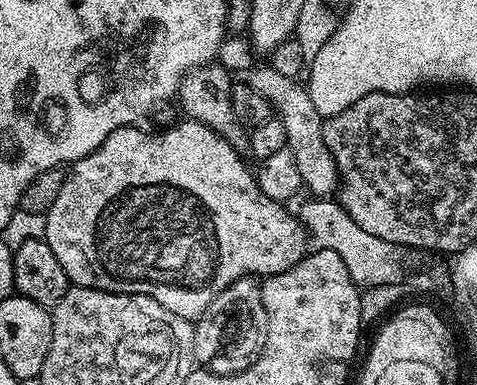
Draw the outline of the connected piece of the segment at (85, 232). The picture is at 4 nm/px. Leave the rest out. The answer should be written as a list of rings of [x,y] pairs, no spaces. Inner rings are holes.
[[[183,119],[183,122],[181,122],[181,123],[180,123],[180,125],[175,125],[175,126],[174,126],[174,125],[175,125],[175,124],[172,124],[172,125],[171,125],[171,126],[170,126],[170,127],[167,127],[167,128],[171,128],[171,127],[172,127],[172,129],[167,129],[167,130],[165,130],[165,131],[164,131],[164,133],[146,133],[146,131],[145,131],[145,130],[143,130],[143,129],[139,129],[139,128],[143,128],[143,127],[124,127],[124,128],[121,128],[121,129],[118,129],[118,130],[117,130],[117,131],[113,131],[113,132],[112,132],[112,133],[110,133],[110,135],[109,135],[109,136],[107,136],[107,138],[106,138],[106,139],[105,139],[105,143],[101,143],[101,147],[97,147],[97,148],[96,148],[96,149],[95,149],[95,150],[94,150],[94,151],[92,151],[92,152],[91,152],[91,153],[90,153],[90,154],[89,154],[89,155],[85,155],[85,156],[84,156],[84,157],[81,157],[81,158],[79,158],[79,160],[78,160],[78,161],[76,161],[76,162],[74,162],[74,164],[72,164],[72,165],[71,165],[71,166],[70,166],[70,169],[71,169],[71,173],[70,173],[70,169],[69,169],[69,172],[68,172],[68,173],[67,173],[67,174],[66,174],[66,176],[64,176],[64,179],[63,179],[63,186],[62,186],[62,187],[61,187],[61,195],[57,195],[57,199],[56,199],[56,201],[54,201],[54,202],[53,202],[53,207],[52,207],[52,208],[51,208],[51,210],[49,210],[49,211],[48,211],[48,213],[46,213],[46,215],[45,215],[45,216],[46,216],[46,218],[47,218],[47,236],[46,236],[46,238],[45,238],[45,240],[46,240],[46,241],[47,241],[47,242],[48,242],[48,243],[49,243],[49,247],[53,247],[53,255],[57,255],[57,260],[58,260],[58,261],[59,261],[59,262],[60,262],[60,263],[61,263],[61,267],[65,267],[65,275],[66,275],[66,276],[67,276],[67,279],[68,279],[68,282],[70,282],[70,284],[71,284],[71,285],[84,285],[84,286],[85,286],[85,287],[89,287],[89,288],[90,288],[90,289],[104,289],[104,290],[105,290],[105,291],[109,291],[109,292],[110,292],[110,293],[140,293],[140,294],[141,294],[141,295],[149,295],[149,296],[150,296],[150,297],[152,297],[152,298],[153,298],[153,299],[157,299],[157,303],[161,303],[161,307],[169,307],[169,311],[173,311],[173,315],[181,315],[181,316],[182,316],[182,317],[186,317],[186,318],[188,318],[188,319],[197,319],[197,318],[198,318],[198,317],[200,317],[200,315],[202,315],[202,314],[203,314],[203,312],[204,312],[204,311],[205,311],[205,307],[209,307],[209,303],[213,303],[213,299],[214,299],[214,298],[215,298],[215,297],[216,297],[216,295],[217,295],[217,294],[218,294],[218,293],[220,293],[220,292],[221,292],[221,291],[225,291],[225,287],[229,287],[229,286],[230,286],[230,285],[231,285],[231,284],[233,284],[233,283],[234,283],[234,282],[235,282],[235,281],[236,281],[236,280],[237,280],[237,279],[238,279],[238,277],[246,277],[246,276],[248,276],[248,275],[260,275],[260,274],[259,274],[259,273],[263,273],[263,274],[262,274],[262,275],[270,275],[270,274],[272,274],[272,273],[280,273],[280,272],[281,272],[281,271],[285,271],[285,270],[286,270],[286,269],[288,269],[288,268],[289,268],[289,267],[293,267],[293,266],[294,266],[294,265],[296,265],[296,264],[297,264],[297,263],[298,263],[298,261],[299,261],[299,260],[300,260],[300,259],[301,259],[301,258],[303,258],[303,257],[304,257],[304,256],[305,256],[305,254],[306,254],[306,253],[307,253],[307,252],[308,252],[308,249],[309,249],[309,238],[308,238],[308,236],[307,236],[307,234],[306,234],[306,232],[305,232],[305,230],[304,230],[304,228],[303,228],[303,226],[302,226],[302,225],[300,225],[300,223],[299,223],[299,218],[298,218],[298,216],[296,216],[296,214],[295,214],[295,213],[294,213],[294,212],[292,212],[292,210],[291,210],[291,213],[290,213],[290,211],[289,211],[289,210],[287,210],[287,207],[284,207],[284,206],[283,206],[283,205],[282,205],[282,204],[280,204],[280,202],[278,202],[278,201],[274,201],[274,200],[273,200],[273,199],[269,199],[269,195],[265,195],[265,194],[264,194],[264,193],[263,193],[263,192],[262,192],[262,191],[261,191],[261,187],[260,187],[260,186],[259,186],[259,184],[257,184],[257,182],[255,182],[255,173],[254,173],[254,172],[252,172],[252,170],[250,170],[250,171],[249,171],[249,170],[247,170],[247,165],[246,165],[246,163],[245,163],[245,162],[243,162],[243,156],[244,156],[244,154],[243,154],[243,153],[242,153],[242,152],[240,152],[240,150],[237,150],[237,149],[235,149],[235,148],[234,148],[234,147],[232,147],[232,146],[231,146],[231,145],[230,145],[230,143],[228,143],[228,142],[227,142],[227,140],[225,140],[225,138],[223,138],[223,136],[221,136],[221,134],[220,134],[220,133],[218,133],[218,132],[217,132],[217,131],[213,131],[213,130],[212,130],[212,129],[210,129],[210,128],[209,128],[209,127],[205,127],[205,126],[204,126],[204,125],[202,125],[202,123],[200,123],[200,121],[192,121],[192,120],[190,120],[190,119]]]

